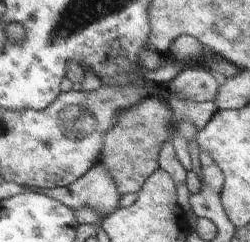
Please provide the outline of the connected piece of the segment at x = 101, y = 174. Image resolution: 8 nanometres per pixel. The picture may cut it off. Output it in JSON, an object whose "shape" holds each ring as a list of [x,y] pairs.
{"shape":[[[96,163],[71,185],[52,190],[45,188],[43,194],[71,209],[89,205],[97,211],[108,212],[108,215],[116,210],[118,201],[121,199],[112,177],[101,163]]]}

